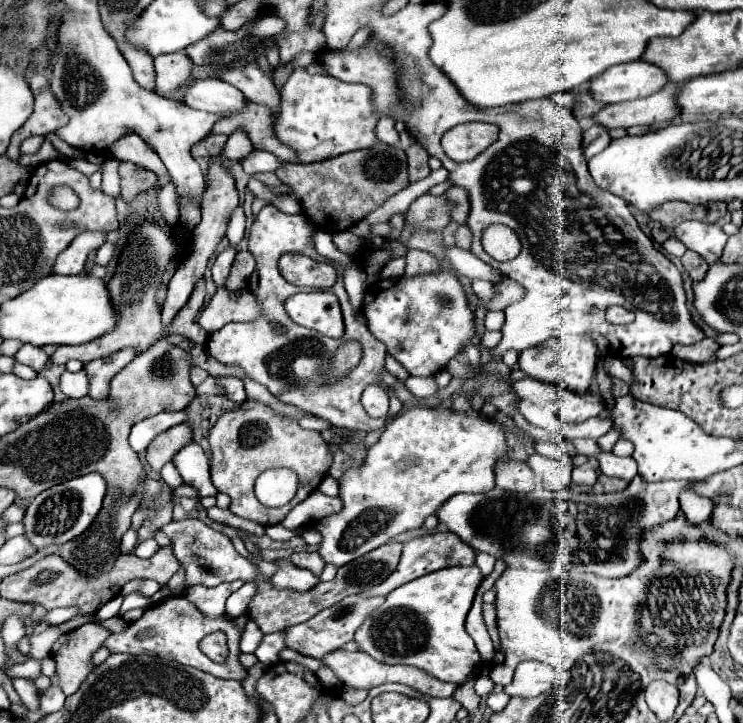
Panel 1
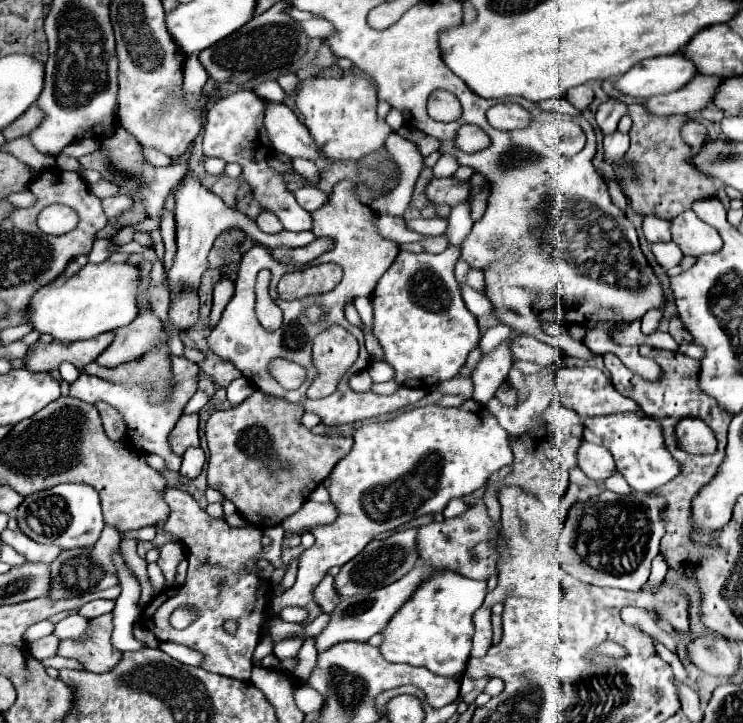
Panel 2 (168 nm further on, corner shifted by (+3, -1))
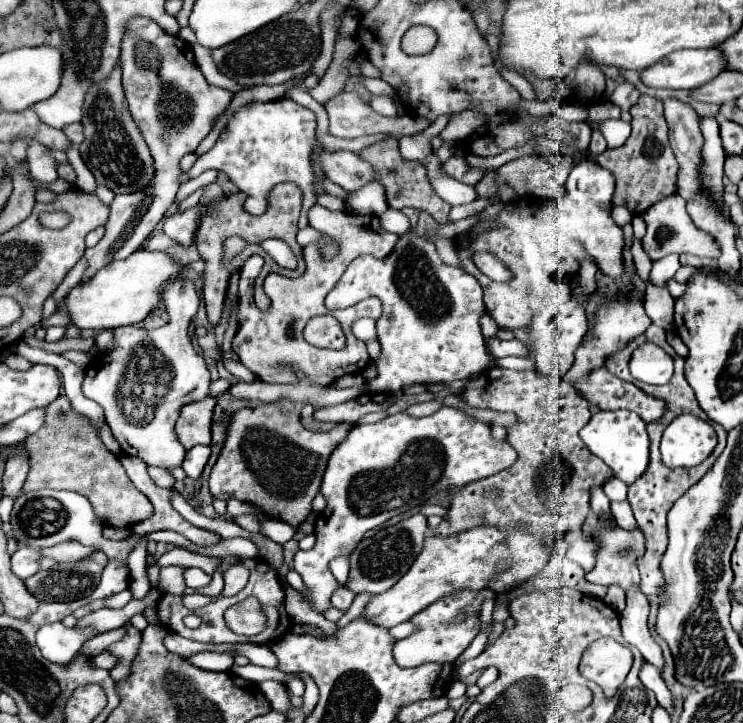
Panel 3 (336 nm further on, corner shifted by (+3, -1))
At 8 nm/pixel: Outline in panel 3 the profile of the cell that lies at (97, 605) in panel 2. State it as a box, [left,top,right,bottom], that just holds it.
[104,590,132,608]

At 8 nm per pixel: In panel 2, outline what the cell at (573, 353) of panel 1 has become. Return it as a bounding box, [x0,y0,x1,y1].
[512,336,556,366]

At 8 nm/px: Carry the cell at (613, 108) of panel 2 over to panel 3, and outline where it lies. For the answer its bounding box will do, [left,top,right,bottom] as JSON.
[610,82,640,110]

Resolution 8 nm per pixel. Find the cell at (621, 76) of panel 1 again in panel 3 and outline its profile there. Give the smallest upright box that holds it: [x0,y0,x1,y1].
[640,48,724,90]

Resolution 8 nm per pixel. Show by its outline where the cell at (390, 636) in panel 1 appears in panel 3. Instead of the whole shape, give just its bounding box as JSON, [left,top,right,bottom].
[394,590,480,668]

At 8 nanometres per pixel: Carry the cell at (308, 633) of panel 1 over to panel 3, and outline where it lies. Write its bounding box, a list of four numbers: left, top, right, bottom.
[362,526,508,628]

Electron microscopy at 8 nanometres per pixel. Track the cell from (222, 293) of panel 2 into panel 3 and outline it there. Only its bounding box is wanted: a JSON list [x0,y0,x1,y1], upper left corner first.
[196,184,304,324]

